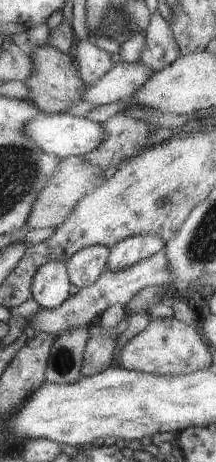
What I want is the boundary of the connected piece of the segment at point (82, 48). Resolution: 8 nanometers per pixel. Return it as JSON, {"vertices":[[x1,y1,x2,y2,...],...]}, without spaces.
{"vertices":[[87,38,76,43,73,57,78,66,79,78,85,85,93,84,115,66,110,54,91,44]]}

